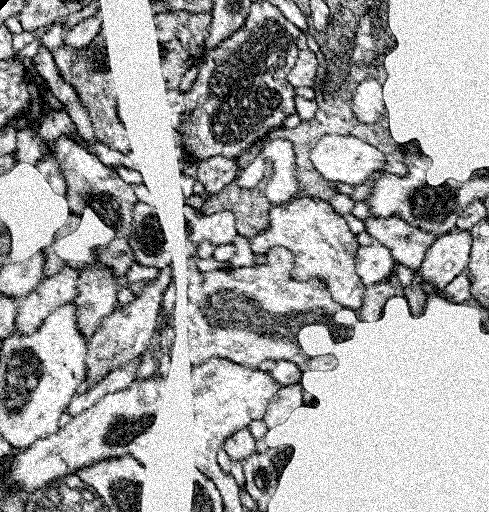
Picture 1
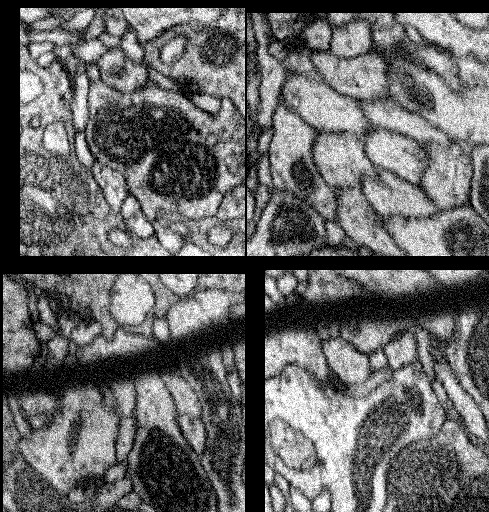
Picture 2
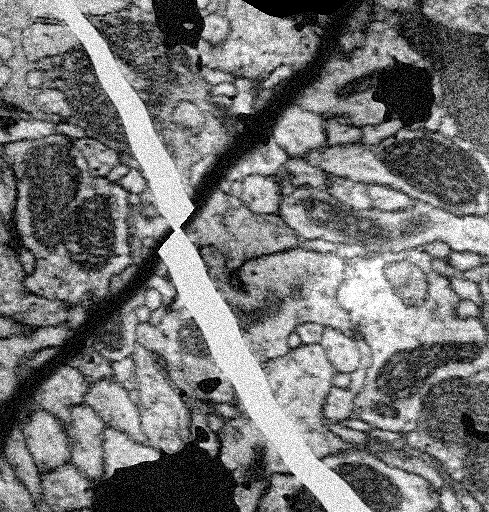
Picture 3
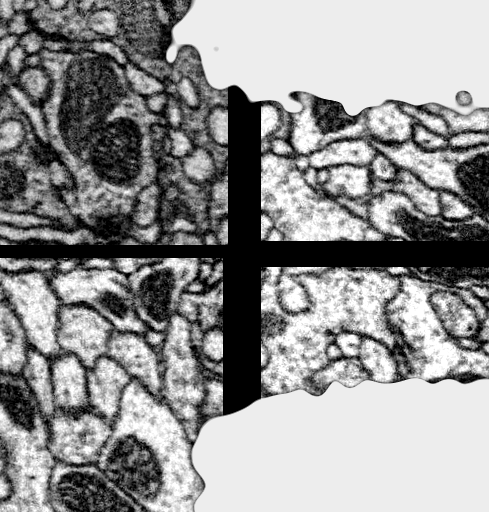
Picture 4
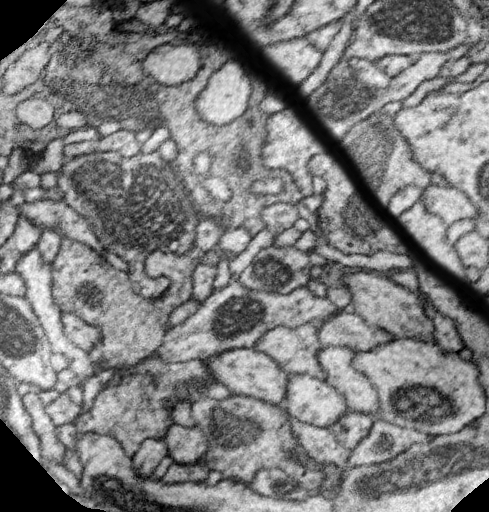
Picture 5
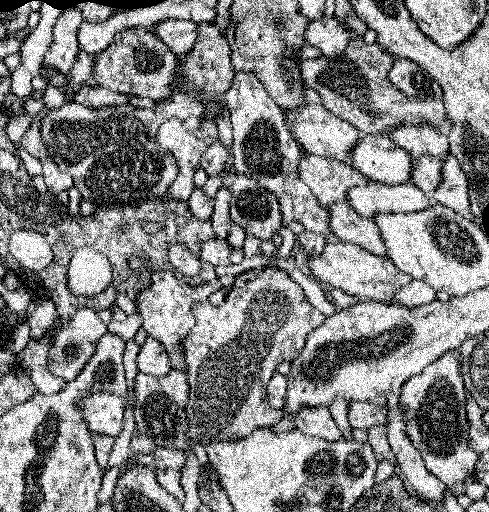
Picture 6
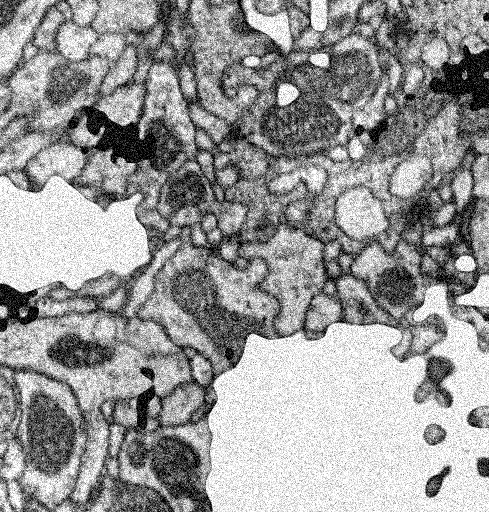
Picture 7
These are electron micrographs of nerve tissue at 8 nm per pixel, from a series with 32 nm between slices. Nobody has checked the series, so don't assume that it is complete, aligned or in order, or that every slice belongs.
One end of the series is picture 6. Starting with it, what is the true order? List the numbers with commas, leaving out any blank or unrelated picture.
6, 5, 7, 1, 3, 2, 4

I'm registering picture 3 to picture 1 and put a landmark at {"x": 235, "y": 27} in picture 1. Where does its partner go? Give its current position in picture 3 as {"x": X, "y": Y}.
{"x": 13, "y": 190}

